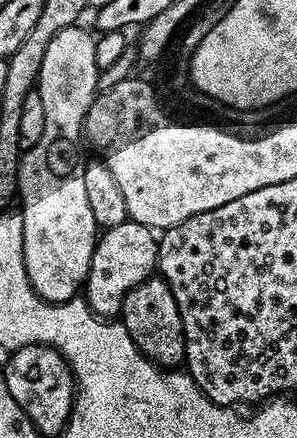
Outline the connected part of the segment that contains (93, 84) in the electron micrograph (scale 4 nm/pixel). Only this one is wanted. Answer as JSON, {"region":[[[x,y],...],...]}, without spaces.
{"region":[[[76,24],[57,32],[57,36],[49,40],[49,48],[45,48],[39,80],[36,82],[41,104],[44,105],[44,131],[37,144],[20,155],[18,166],[17,192],[21,200],[23,259],[31,286],[38,292],[39,298],[49,303],[68,302],[80,293],[99,237],[99,229],[86,198],[83,121],[101,86],[101,66],[98,66],[99,58],[95,55],[94,36],[81,27]]]}

